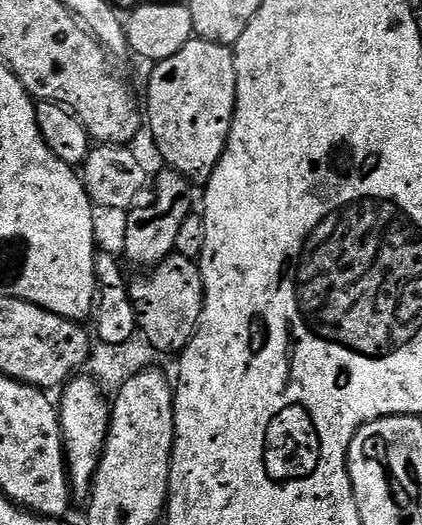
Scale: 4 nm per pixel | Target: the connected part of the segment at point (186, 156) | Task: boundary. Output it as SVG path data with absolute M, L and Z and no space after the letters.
M194 37L179 53L154 67L149 79L147 131L153 134L153 143L165 158L166 168L179 172L194 185L204 185L219 165L219 157L223 157L233 124L237 74L232 50Z

